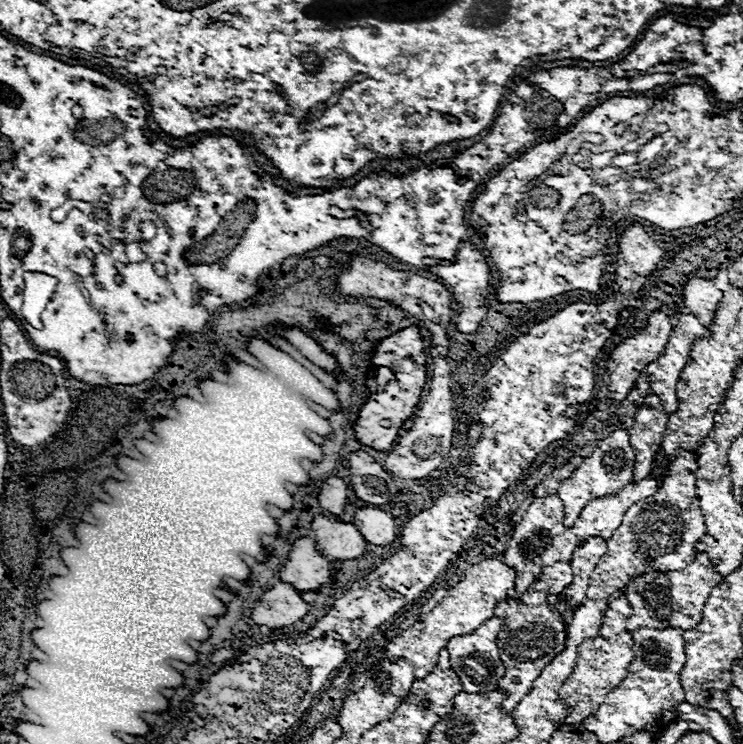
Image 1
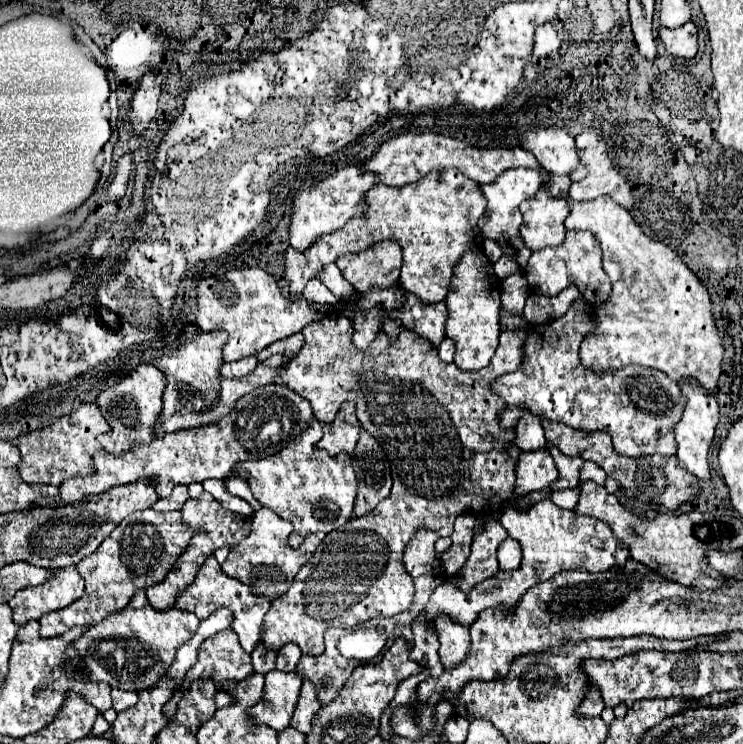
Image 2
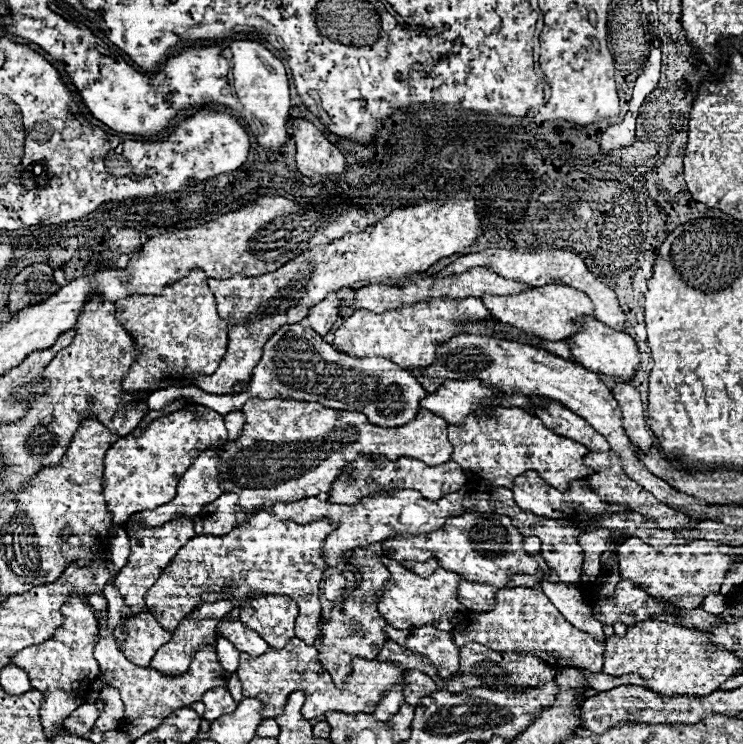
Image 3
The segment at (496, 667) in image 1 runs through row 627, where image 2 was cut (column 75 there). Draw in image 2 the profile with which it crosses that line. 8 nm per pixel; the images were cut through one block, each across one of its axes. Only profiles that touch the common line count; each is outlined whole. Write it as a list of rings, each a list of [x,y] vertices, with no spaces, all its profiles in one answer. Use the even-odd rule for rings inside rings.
[[[266,384],[242,396],[234,410],[218,422],[156,438],[152,444],[140,444],[122,456],[98,452],[94,456],[96,474],[92,478],[64,480],[64,484],[58,488],[58,498],[40,498],[36,500],[36,506],[78,502],[82,498],[102,494],[108,488],[130,484],[140,478],[154,478],[158,496],[166,498],[176,484],[188,486],[192,482],[204,482],[206,478],[226,478],[232,466],[238,462],[258,460],[280,452],[284,444],[290,444],[300,432],[304,432],[304,428],[308,428],[308,420],[312,418],[312,406],[300,394],[290,392],[290,388],[284,384]]]

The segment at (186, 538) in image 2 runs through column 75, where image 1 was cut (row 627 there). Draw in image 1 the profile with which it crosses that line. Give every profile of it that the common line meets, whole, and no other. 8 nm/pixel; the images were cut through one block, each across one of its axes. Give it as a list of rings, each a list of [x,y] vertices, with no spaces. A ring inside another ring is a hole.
[[[616,594],[616,598],[612,598],[612,602],[608,604],[604,626],[600,630],[600,638],[588,638],[580,644],[580,656],[576,662],[576,670],[568,678],[568,684],[564,684],[560,690],[560,698],[564,698],[572,708],[566,718],[566,724],[580,724],[584,718],[596,714],[604,698],[624,680],[624,674],[634,660],[632,632],[628,632],[626,628],[626,620],[630,618],[630,614],[632,614],[632,608],[626,596]]]

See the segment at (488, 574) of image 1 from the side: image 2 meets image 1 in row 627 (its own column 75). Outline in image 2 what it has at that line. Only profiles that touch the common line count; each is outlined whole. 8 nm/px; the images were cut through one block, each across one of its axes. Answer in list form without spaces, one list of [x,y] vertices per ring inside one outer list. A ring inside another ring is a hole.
[[[82,404],[78,410],[74,410],[70,416],[64,416],[62,420],[54,422],[48,428],[30,432],[20,436],[18,448],[22,454],[22,462],[18,466],[18,472],[26,484],[52,484],[60,486],[68,478],[76,476],[92,476],[94,464],[92,456],[96,452],[102,452],[102,444],[98,442],[98,436],[108,432],[108,422],[104,416],[100,416],[100,410],[96,404]]]

